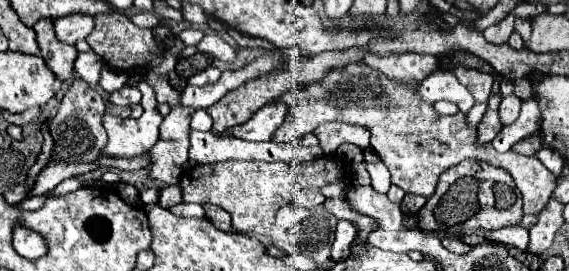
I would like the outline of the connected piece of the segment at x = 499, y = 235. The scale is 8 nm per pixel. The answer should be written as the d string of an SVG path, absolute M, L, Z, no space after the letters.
M508 226L502 230L494 230L494 232L486 232L486 238L494 238L498 242L506 242L518 250L528 250L528 230L522 226Z

